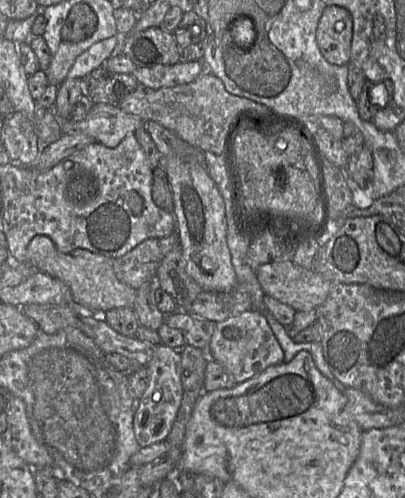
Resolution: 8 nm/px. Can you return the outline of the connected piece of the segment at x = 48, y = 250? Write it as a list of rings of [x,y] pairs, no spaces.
[[[36,235],[28,244],[26,257],[34,270],[63,281],[70,289],[71,301],[85,311],[105,313],[113,308],[132,308],[136,290],[120,281],[113,270],[113,258],[78,248],[70,253],[57,250],[52,239],[46,235]]]

